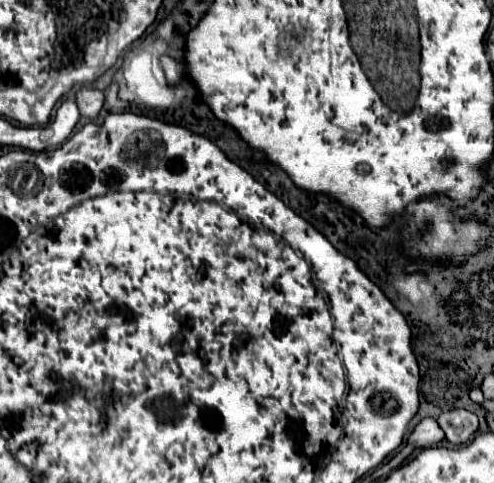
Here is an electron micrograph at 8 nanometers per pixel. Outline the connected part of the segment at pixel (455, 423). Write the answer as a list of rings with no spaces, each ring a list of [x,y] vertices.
[[[454,408],[448,410],[444,414],[438,416],[438,424],[446,434],[446,440],[454,446],[466,444],[470,440],[470,436],[478,430],[478,418],[476,414],[462,410],[462,408]]]

